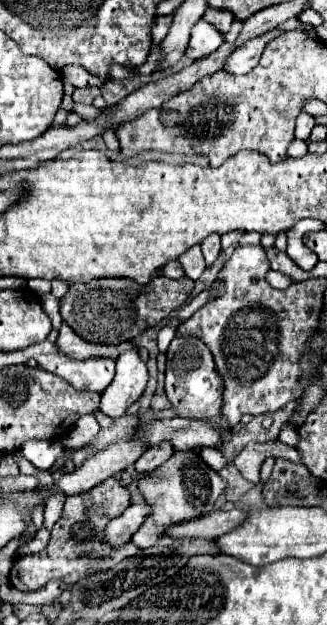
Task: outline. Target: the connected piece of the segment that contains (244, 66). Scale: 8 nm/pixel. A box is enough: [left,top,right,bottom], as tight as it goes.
[224,28,282,74]

